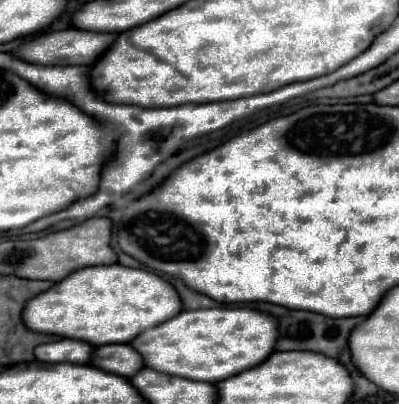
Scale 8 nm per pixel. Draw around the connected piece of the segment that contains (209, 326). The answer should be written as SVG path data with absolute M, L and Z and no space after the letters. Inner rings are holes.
M214 307L180 311L176 317L142 331L130 341L130 347L142 355L144 367L158 373L216 383L262 363L274 351L276 339L278 323L270 315L246 307Z

